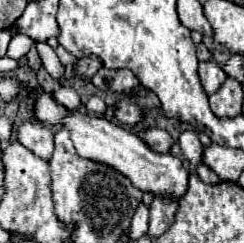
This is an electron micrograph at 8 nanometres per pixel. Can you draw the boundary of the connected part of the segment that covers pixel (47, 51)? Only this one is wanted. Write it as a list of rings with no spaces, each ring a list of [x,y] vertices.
[[[37,42],[37,52],[43,62],[43,68],[53,76],[53,78],[63,78],[63,64],[59,62],[55,50],[47,42]]]

